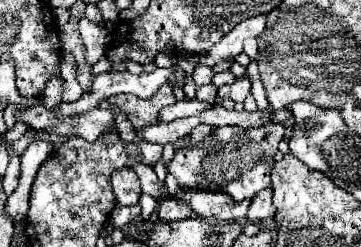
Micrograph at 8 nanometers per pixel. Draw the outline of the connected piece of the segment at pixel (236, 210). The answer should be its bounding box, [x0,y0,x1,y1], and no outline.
[176,189,250,221]

